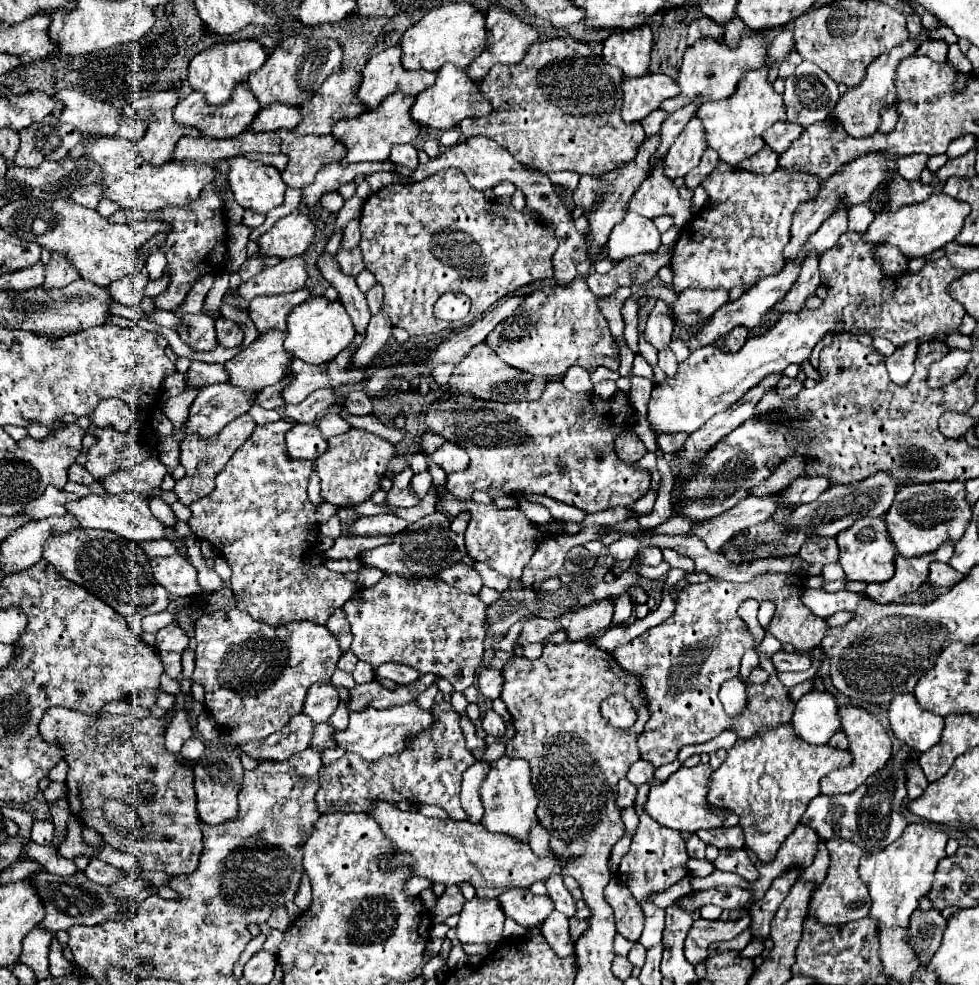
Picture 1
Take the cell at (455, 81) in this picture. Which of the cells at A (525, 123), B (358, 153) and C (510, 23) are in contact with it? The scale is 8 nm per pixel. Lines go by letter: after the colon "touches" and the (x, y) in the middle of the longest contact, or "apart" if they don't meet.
A: touches (487, 100)
B: touches (411, 115)
C: touches (470, 77)

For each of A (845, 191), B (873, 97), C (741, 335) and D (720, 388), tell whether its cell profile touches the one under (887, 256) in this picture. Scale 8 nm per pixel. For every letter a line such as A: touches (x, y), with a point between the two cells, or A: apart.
A: apart
B: apart
C: apart
D: touches (881, 265)

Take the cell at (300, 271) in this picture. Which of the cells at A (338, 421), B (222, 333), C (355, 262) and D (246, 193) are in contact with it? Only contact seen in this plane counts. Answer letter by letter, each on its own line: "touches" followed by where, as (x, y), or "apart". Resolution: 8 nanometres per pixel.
A: apart
B: apart
C: apart
D: apart

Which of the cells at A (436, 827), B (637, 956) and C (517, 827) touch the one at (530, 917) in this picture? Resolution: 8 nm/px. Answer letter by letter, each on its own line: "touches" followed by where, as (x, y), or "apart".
A: touches (513, 888)
B: apart
C: apart

